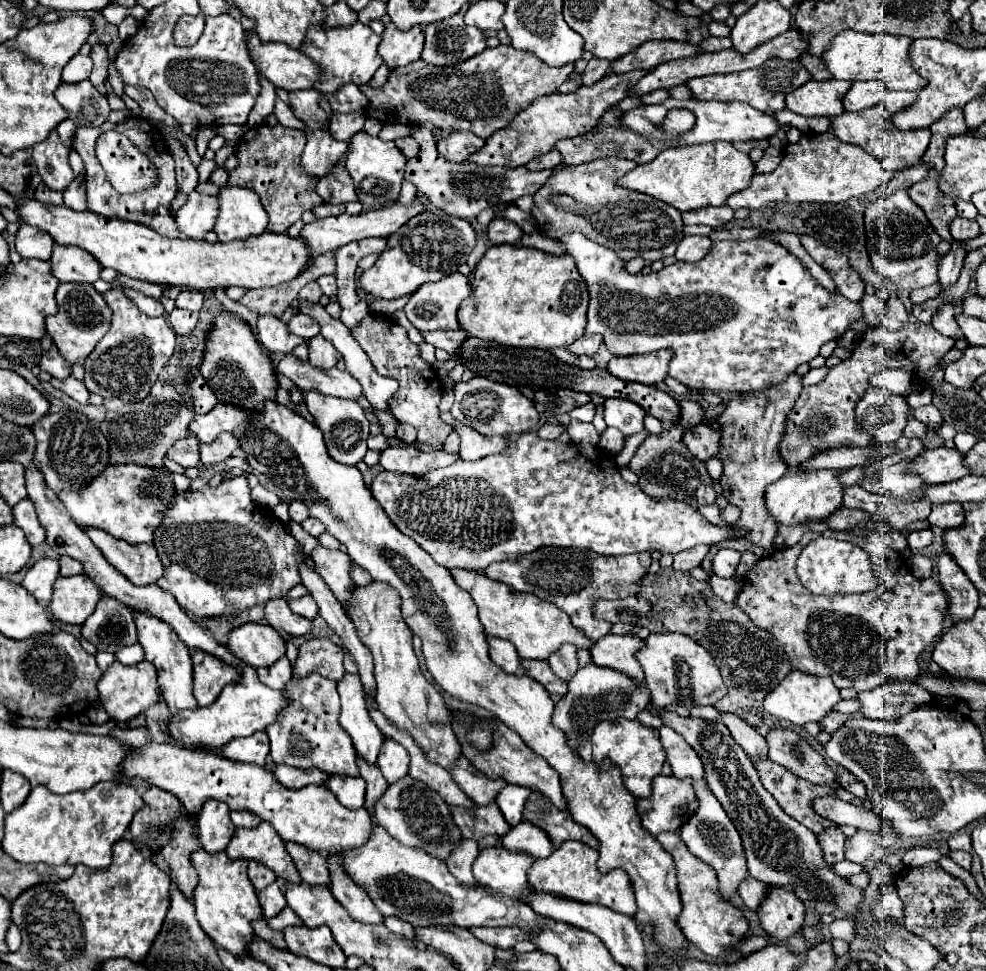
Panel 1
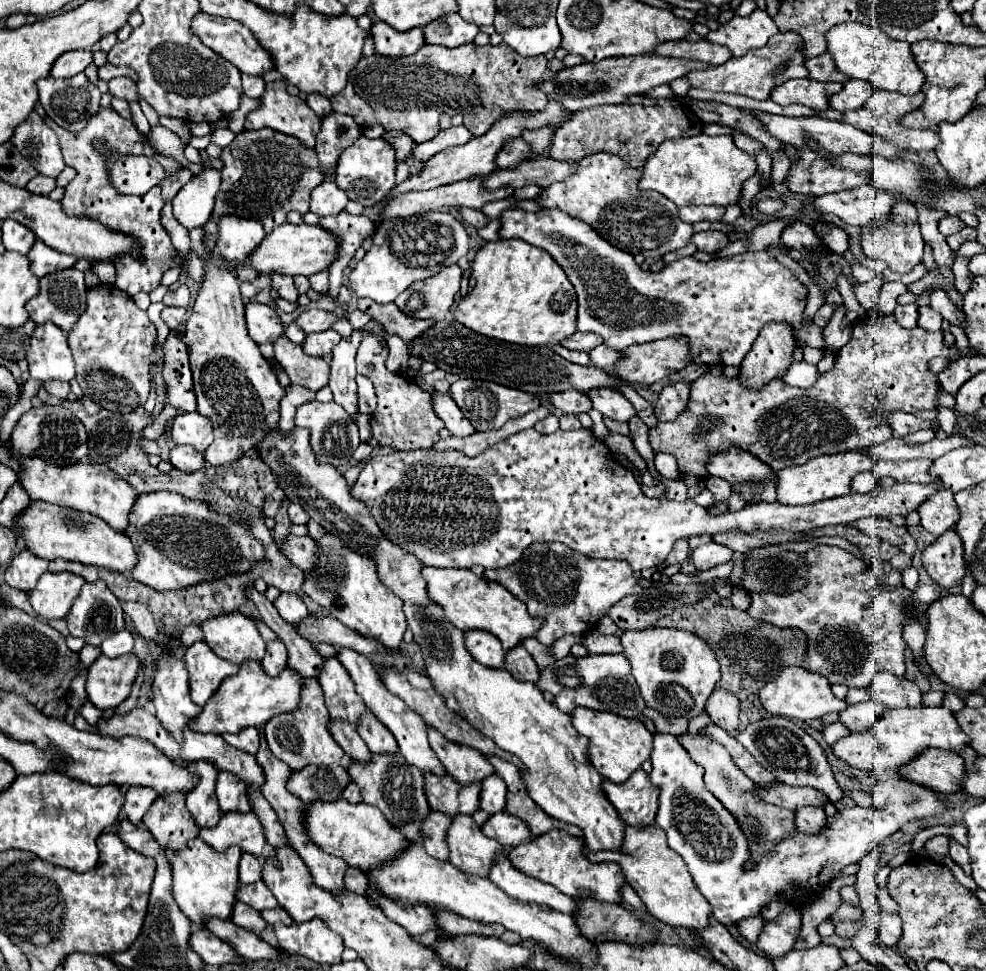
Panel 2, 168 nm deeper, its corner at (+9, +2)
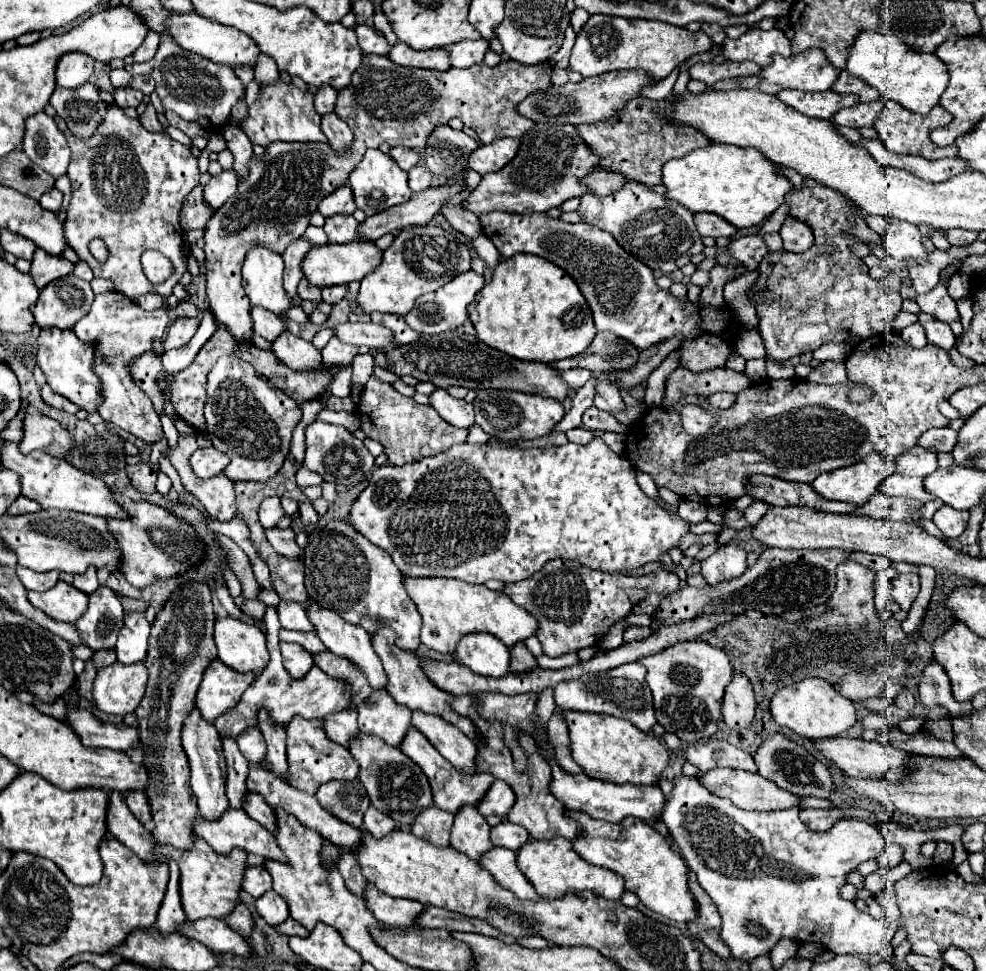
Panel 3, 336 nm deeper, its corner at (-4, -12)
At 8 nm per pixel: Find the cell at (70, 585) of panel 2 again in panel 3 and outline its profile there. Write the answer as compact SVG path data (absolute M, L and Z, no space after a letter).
M62 580L46 592L28 592L28 600L50 618L62 622L76 622L88 606L88 594Z

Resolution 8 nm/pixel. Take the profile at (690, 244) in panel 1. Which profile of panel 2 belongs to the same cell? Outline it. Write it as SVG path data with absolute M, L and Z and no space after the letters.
M707 230L707 232L693 234L691 244L695 244L697 250L701 250L701 252L709 252L711 254L711 252L717 252L717 250L725 248L729 244L729 240L727 240L727 234L725 232Z

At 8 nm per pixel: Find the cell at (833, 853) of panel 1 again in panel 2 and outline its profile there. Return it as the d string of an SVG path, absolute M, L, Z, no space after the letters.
M805 806L805 808L799 808L795 814L797 814L797 828L803 834L819 834L827 826L827 816L825 816L825 810L821 808Z

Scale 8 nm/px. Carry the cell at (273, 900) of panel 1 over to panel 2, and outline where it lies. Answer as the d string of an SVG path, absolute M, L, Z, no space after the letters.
M263 880L255 882L255 884L247 884L247 886L239 886L237 890L237 900L251 906L253 910L261 912L267 908L275 908L277 900L273 896L273 892L265 886Z

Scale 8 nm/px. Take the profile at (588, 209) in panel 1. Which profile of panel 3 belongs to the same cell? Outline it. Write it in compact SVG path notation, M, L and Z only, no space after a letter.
M628 182L622 190L610 196L584 194L578 212L584 216L584 222L610 232L626 252L636 256L648 268L670 274L688 264L692 256L700 254L704 244L694 226L694 214L682 204L668 200L664 194L664 184L646 186L640 182Z

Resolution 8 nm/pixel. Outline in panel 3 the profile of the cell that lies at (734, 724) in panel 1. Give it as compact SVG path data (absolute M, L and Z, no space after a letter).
M734 672L732 682L726 686L724 704L722 704L722 716L728 728L738 730L744 726L750 726L754 720L754 690L746 676L740 672Z

